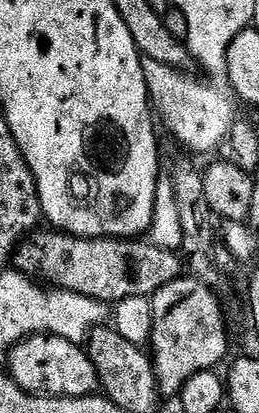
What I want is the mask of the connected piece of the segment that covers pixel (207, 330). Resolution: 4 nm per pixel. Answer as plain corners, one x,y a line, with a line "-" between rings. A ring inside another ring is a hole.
182,277
171,281
171,285
163,285
151,296
153,304
153,338
151,340
151,358
157,386
160,394
180,396
183,385
195,377
195,373
203,373
220,368
225,354
229,351
229,331
225,328
225,315
221,312
221,303
217,300
218,292
208,287
196,277

